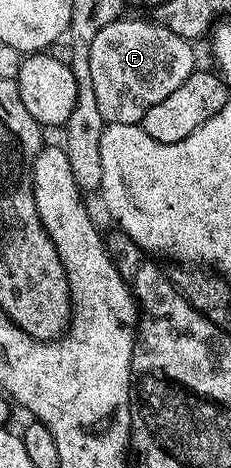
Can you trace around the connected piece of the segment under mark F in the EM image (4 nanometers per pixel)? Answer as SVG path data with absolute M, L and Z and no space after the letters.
M120 17L114 19L109 25L105 25L105 29L101 29L101 33L97 33L97 37L93 37L93 45L89 49L89 77L93 77L93 93L97 93L97 106L101 108L101 117L104 124L109 123L137 123L142 124L145 113L149 113L149 109L153 109L153 105L157 105L157 101L165 101L165 97L169 97L169 93L173 93L173 89L181 89L181 85L193 72L197 69L195 63L195 51L190 42L181 37L177 37L177 33L173 33L173 29L163 27L160 23L147 19L127 19L128 17Z

